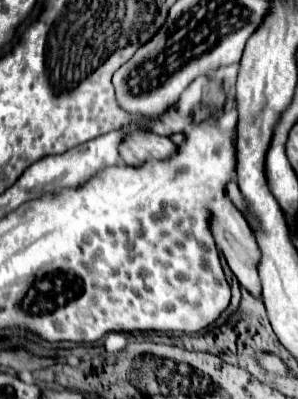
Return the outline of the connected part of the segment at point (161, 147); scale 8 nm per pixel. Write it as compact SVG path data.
M142 131L140 135L132 135L132 139L128 139L128 143L124 143L120 153L122 153L120 157L124 159L126 165L142 167L148 161L170 159L172 155L178 153L178 145L174 145L170 141L170 137L160 137L156 133Z

